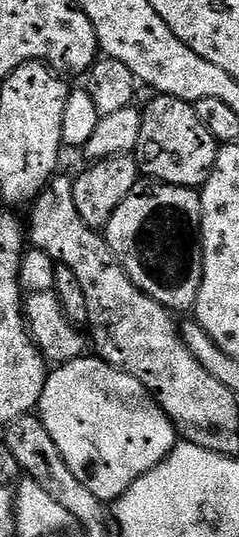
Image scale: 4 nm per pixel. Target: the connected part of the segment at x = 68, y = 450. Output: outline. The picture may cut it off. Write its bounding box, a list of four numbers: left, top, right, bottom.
[37,355,177,503]

